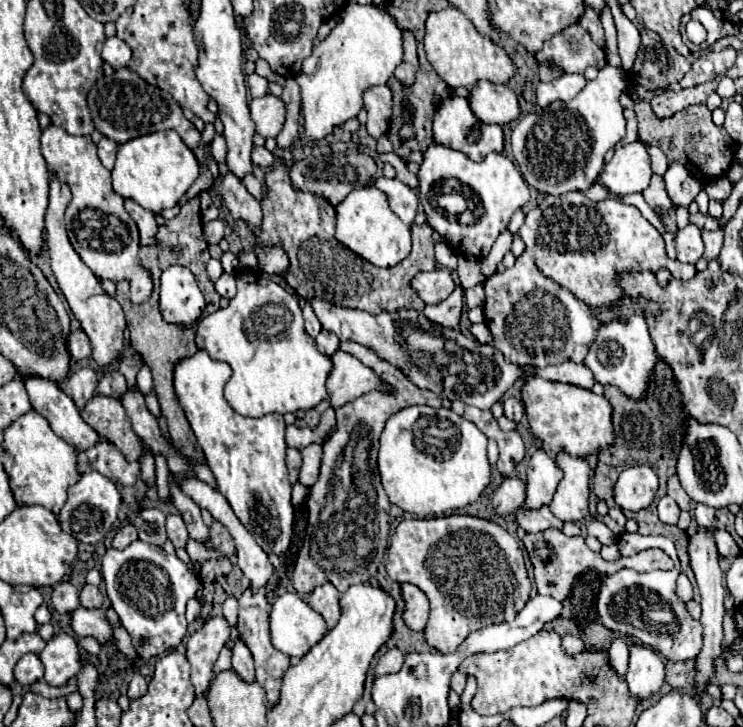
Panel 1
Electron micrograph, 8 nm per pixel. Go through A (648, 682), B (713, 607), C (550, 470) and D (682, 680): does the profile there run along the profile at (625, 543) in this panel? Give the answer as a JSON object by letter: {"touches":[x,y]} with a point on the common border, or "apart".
{"A":{"touches":[651,647]},"B":{"touches":[702,639]},"C":"apart","D":{"touches":[680,660]}}

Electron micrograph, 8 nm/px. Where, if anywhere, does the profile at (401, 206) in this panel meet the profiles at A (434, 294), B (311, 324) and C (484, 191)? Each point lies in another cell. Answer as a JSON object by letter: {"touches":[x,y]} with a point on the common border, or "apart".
{"A":"apart","B":"apart","C":{"touches":[417,198]}}

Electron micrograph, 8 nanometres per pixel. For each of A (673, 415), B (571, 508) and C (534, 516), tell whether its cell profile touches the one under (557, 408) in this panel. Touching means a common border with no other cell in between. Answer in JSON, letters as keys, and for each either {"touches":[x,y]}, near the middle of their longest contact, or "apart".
{"A":{"touches":[612,423]},"B":{"touches":[569,454]},"C":"apart"}

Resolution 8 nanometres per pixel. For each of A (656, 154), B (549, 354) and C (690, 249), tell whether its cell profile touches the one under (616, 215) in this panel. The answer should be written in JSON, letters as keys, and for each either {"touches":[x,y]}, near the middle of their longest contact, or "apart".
{"A":"apart","B":{"touches":[561,285]},"C":{"touches":[685,262]}}

